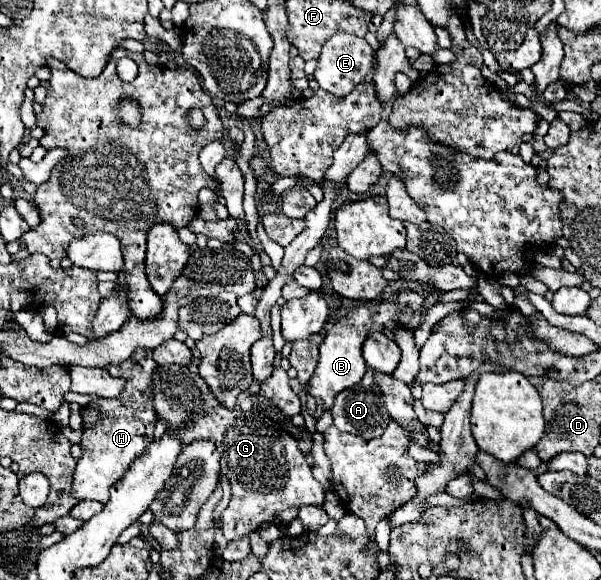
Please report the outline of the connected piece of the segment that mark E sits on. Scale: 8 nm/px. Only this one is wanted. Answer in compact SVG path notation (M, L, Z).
M339 31L333 37L329 37L327 43L323 45L323 51L321 51L321 57L319 57L319 63L317 63L313 77L321 89L325 89L337 97L345 97L371 73L373 55L375 53L367 45L365 39L351 35L351 33L345 33L345 31Z

